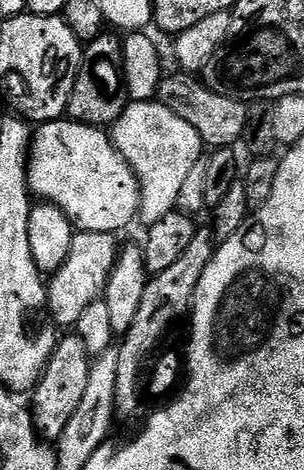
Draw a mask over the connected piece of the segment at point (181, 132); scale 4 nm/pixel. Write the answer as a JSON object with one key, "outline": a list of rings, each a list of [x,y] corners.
{"outline":[[[139,100],[126,103],[121,116],[111,125],[111,139],[137,175],[141,187],[140,223],[148,226],[159,222],[159,218],[178,207],[179,190],[191,166],[203,155],[203,145],[195,126],[183,122],[183,118],[166,104]]]}

